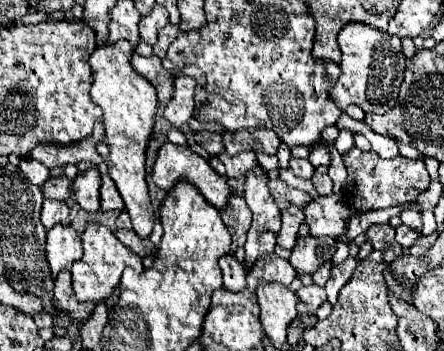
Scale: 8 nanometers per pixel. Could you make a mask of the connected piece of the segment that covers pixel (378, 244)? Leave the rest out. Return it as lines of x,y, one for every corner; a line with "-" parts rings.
372,224
368,228
370,236
368,240
372,242
374,250
380,250
384,254
386,262
392,262
394,258
398,258
402,254
402,246
394,240
394,228
390,224

